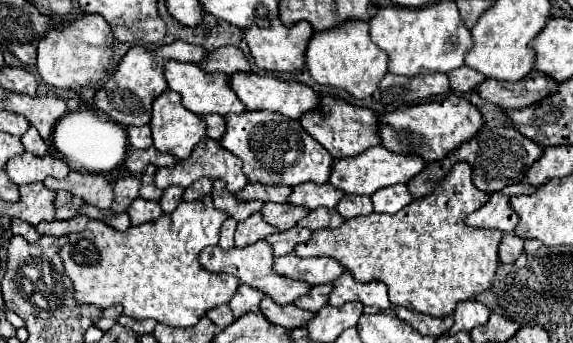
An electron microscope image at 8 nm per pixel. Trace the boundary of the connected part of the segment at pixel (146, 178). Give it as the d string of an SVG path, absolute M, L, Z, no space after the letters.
M147 167L145 169L145 173L141 175L141 191L139 191L139 197L143 197L143 199L151 199L151 201L159 201L161 199L161 195L163 195L163 191L161 189L157 189L155 187L155 183L153 183L153 175L155 175L155 167Z

